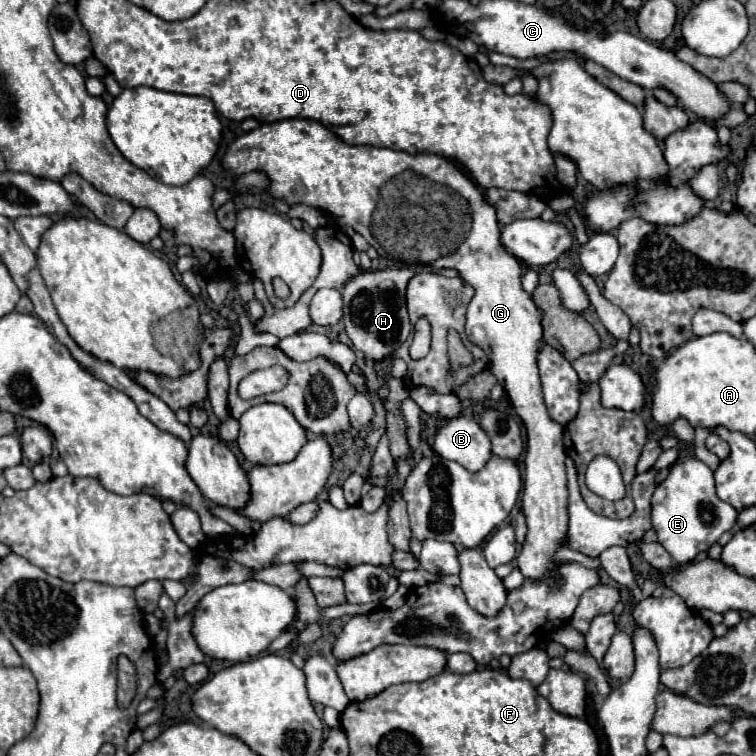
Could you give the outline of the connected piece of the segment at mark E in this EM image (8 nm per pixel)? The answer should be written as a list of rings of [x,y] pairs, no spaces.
[[[696,457],[672,465],[670,475],[658,485],[652,497],[652,527],[658,535],[658,543],[674,561],[692,561],[698,553],[708,551],[724,531],[734,527],[736,517],[736,509],[716,495],[710,467]]]

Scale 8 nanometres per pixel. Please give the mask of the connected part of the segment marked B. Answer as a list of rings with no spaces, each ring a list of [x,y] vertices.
[[[464,415],[438,427],[432,447],[440,457],[456,461],[472,473],[480,471],[492,457],[492,443],[488,443],[488,435],[484,435],[484,429],[474,419]]]

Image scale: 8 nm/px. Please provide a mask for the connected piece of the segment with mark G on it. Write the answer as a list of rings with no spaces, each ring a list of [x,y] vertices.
[[[284,119],[284,121],[276,121],[276,123],[264,123],[260,125],[258,129],[250,131],[250,133],[244,133],[242,137],[238,137],[234,143],[230,143],[230,147],[226,149],[224,157],[222,157],[222,167],[232,175],[232,177],[240,177],[240,175],[246,175],[246,173],[252,173],[252,171],[260,171],[268,177],[268,193],[276,199],[284,199],[288,205],[296,205],[296,203],[304,203],[304,205],[310,205],[310,207],[316,207],[316,209],[324,209],[328,211],[334,219],[338,219],[336,223],[338,225],[350,225],[356,233],[360,233],[370,245],[378,247],[386,253],[386,257],[390,259],[396,259],[396,261],[404,261],[404,263],[424,263],[424,265],[432,265],[436,269],[444,269],[444,267],[452,267],[460,273],[460,277],[470,283],[476,291],[474,299],[470,301],[468,305],[468,313],[466,313],[466,335],[472,343],[476,343],[478,347],[482,347],[488,357],[490,357],[490,371],[494,373],[494,377],[502,383],[502,387],[506,389],[510,401],[512,401],[512,407],[514,411],[518,413],[518,417],[524,421],[524,427],[526,427],[526,435],[528,435],[528,447],[526,447],[526,459],[524,459],[524,495],[522,495],[522,511],[526,515],[526,523],[528,523],[528,533],[526,533],[526,541],[520,549],[520,555],[516,557],[516,567],[522,571],[522,575],[526,579],[534,579],[534,581],[546,581],[548,579],[548,573],[554,571],[560,561],[556,559],[556,553],[558,549],[566,547],[568,545],[568,489],[566,489],[566,469],[564,469],[564,459],[566,459],[566,453],[564,453],[564,447],[562,447],[562,433],[564,433],[564,427],[560,427],[558,423],[554,423],[546,411],[546,405],[544,405],[544,399],[542,399],[542,387],[540,387],[540,377],[538,377],[538,365],[536,365],[536,351],[538,351],[538,343],[542,339],[542,327],[540,327],[540,317],[542,313],[538,311],[538,307],[534,305],[532,297],[528,293],[522,291],[522,285],[520,285],[520,275],[522,275],[522,269],[520,269],[520,263],[514,255],[510,255],[502,245],[500,245],[500,225],[496,221],[496,211],[492,205],[484,203],[484,197],[482,193],[476,189],[476,185],[448,159],[444,157],[438,157],[438,155],[408,155],[404,151],[394,151],[394,149],[386,149],[386,147],[368,147],[368,145],[348,145],[344,143],[338,135],[334,135],[330,129],[326,129],[322,123],[318,121],[312,121],[312,119]]]

